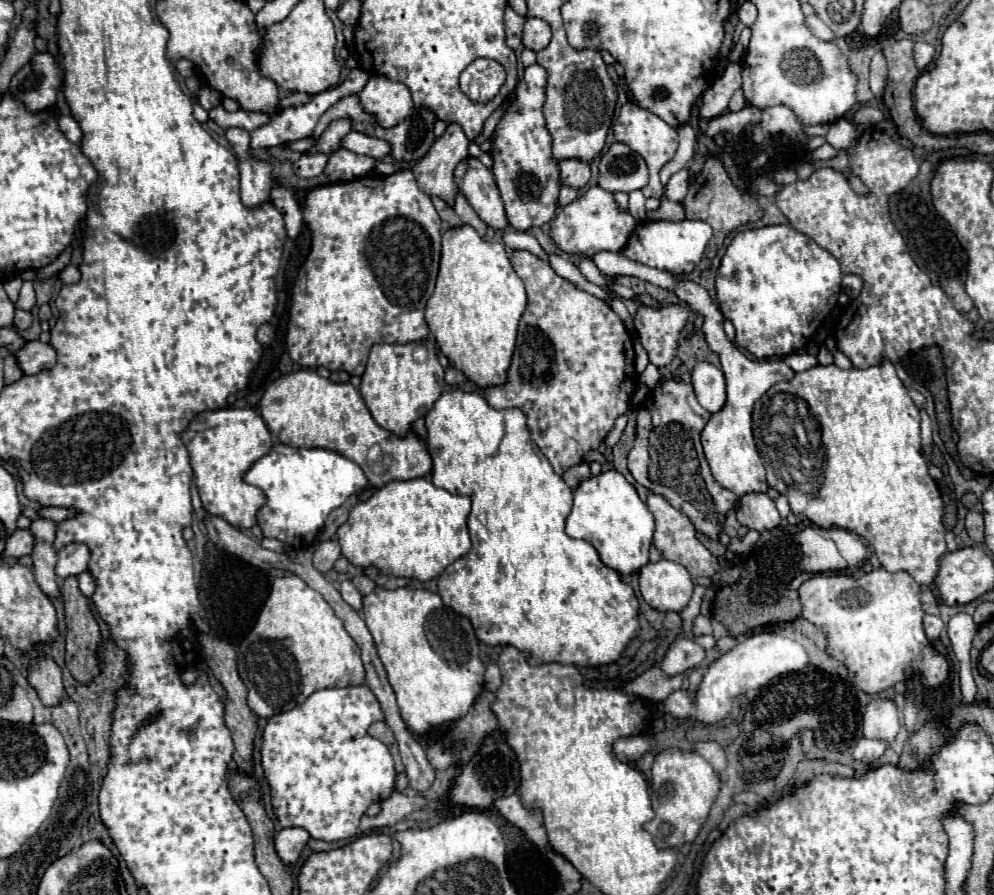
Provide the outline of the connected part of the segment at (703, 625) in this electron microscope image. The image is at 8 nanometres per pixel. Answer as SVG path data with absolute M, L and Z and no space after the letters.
M699 615L693 621L693 633L695 635L709 635L711 633L711 619L705 617L705 615Z

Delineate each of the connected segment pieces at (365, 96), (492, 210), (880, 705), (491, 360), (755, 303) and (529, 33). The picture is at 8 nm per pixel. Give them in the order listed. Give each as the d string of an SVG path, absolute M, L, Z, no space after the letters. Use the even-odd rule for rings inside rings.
M371 75L369 83L359 93L361 107L371 113L385 129L399 125L413 111L413 99L403 83L393 83L387 77Z
M469 157L469 169L463 177L463 195L489 227L507 227L503 201L495 185L495 177L477 157Z
M879 697L867 705L863 715L863 737L891 743L899 731L899 717L891 699Z
M463 225L443 235L437 285L427 301L425 317L441 353L477 387L489 389L507 383L517 327L527 307L525 285L513 271L503 245L481 239Z
M767 225L761 229L739 231L733 237L717 269L715 289L721 313L735 325L735 345L749 351L757 359L771 359L797 353L801 347L805 347L821 321L837 305L841 279L843 273L839 261L811 237L795 231L791 225Z
M529 17L525 21L525 27L523 27L523 37L521 37L523 45L527 49L533 49L533 51L541 51L549 45L551 41L551 27L543 21L543 19L535 19L535 17Z

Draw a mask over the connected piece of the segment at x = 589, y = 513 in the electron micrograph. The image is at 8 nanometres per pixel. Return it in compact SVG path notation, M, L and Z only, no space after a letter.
M609 469L591 475L573 489L573 497L573 511L569 513L565 527L569 537L589 541L597 549L601 561L623 575L639 571L649 561L649 547L655 529L653 515L623 473Z

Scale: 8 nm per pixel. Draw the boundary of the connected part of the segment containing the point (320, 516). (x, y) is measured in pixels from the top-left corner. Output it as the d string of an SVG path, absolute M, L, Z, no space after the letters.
M283 443L273 445L273 449L245 473L245 481L263 489L267 497L257 515L263 535L281 539L297 551L315 543L317 533L333 509L367 487L361 467L351 459L329 449L295 449Z

